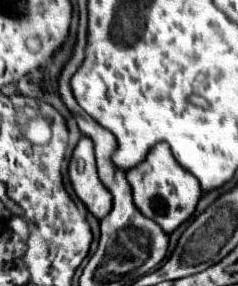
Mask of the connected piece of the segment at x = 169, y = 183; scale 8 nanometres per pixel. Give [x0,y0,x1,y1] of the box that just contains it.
[127,142,201,234]

